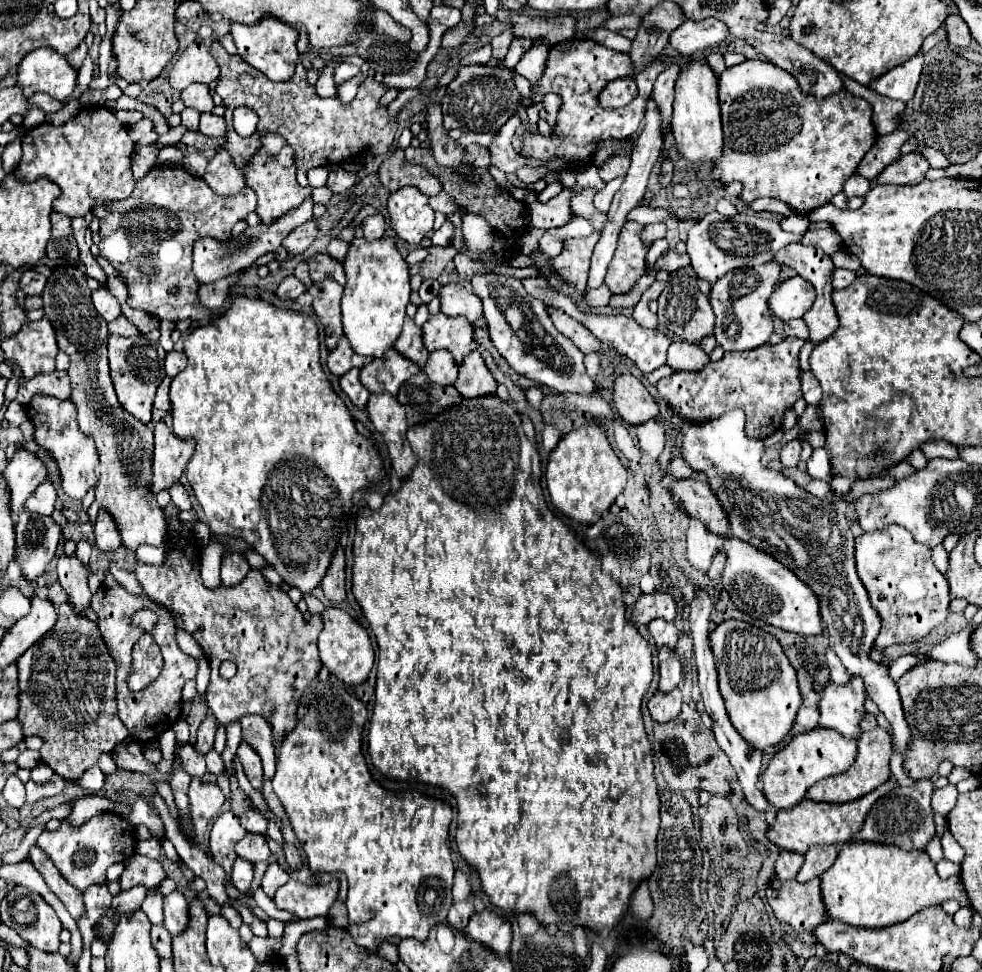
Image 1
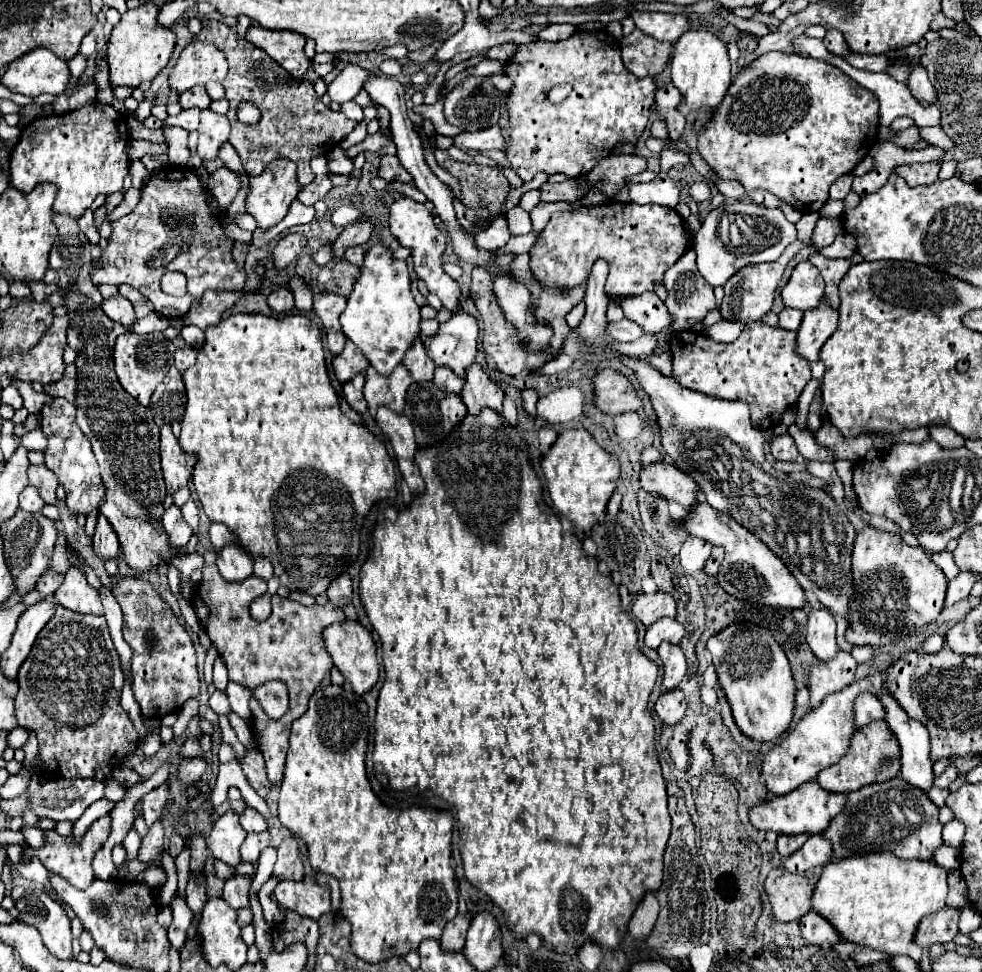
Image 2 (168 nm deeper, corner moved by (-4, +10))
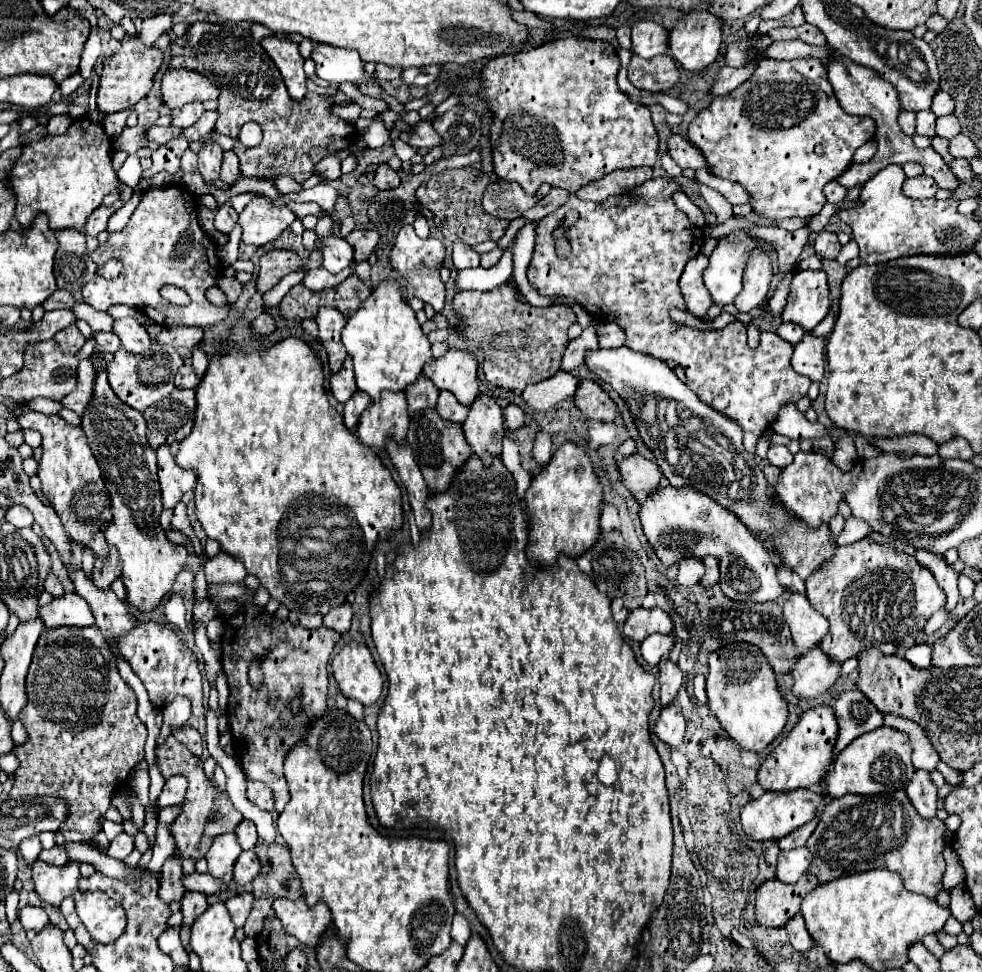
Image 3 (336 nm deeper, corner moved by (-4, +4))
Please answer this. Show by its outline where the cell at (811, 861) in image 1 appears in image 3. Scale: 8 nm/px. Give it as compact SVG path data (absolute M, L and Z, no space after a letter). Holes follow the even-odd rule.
M797 847L791 851L781 851L777 859L775 877L783 883L795 883L803 873L807 873L811 861L811 853L805 847Z

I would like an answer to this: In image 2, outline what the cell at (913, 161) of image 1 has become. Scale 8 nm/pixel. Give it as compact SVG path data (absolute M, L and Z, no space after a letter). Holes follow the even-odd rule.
M931 161L931 163L913 163L913 165L901 165L893 169L895 175L903 177L907 181L909 187L917 187L917 185L929 185L937 179L939 173L939 163Z

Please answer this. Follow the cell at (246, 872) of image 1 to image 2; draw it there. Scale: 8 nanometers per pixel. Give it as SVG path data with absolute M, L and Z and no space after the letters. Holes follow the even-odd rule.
M235 875L231 879L225 881L223 887L223 899L233 907L233 909L241 909L249 905L249 885L251 885L251 877L247 875Z

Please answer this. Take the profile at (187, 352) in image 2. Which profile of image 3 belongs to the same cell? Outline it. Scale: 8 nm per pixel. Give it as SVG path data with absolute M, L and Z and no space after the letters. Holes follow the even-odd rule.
M183 365L177 375L175 375L175 387L181 387L181 389L195 389L199 383L195 371L191 365Z

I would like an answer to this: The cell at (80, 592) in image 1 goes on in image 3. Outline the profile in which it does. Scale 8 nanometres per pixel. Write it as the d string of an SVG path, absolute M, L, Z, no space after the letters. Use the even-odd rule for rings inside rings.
M65 593L57 597L51 605L41 607L39 617L45 623L45 629L55 627L89 627L93 625L93 613L89 613L89 605L77 593Z

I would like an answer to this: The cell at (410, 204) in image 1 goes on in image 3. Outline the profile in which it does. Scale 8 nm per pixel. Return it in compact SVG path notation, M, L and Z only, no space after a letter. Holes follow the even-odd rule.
M405 225L399 235L397 241L389 253L389 263L395 271L399 271L399 275L405 279L405 293L407 297L417 297L423 303L429 303L437 313L443 309L445 305L445 285L439 279L439 269L443 265L443 257L445 257L445 247L443 241L439 239L419 239L415 229L411 225Z

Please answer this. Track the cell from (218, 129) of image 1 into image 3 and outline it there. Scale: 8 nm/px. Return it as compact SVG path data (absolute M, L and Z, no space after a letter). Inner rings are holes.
M211 143L199 151L199 173L203 175L205 183L213 185L215 181L219 181L221 157L223 157L223 149L217 143Z

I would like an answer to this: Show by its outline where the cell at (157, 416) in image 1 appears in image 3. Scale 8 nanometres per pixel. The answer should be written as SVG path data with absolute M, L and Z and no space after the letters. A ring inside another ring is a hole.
M173 389L173 393L157 405L151 405L143 417L147 421L147 441L151 449L161 445L171 445L173 441L183 441L195 421L195 391L193 389Z

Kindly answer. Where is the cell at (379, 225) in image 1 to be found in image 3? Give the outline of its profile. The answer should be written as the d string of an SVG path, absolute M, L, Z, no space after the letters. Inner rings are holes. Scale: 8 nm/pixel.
M329 219L317 223L315 227L315 233L321 241L321 253L323 253L323 267L329 271L329 273L339 273L343 271L345 267L349 267L353 263L353 247L331 233L331 227L329 227Z

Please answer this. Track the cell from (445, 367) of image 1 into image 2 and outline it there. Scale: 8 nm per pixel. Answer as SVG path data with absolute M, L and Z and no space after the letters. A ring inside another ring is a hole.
M437 367L437 369L435 369L433 383L435 383L437 387L441 387L441 391L459 393L461 387L463 387L463 377L459 377L457 373L449 371L449 367Z

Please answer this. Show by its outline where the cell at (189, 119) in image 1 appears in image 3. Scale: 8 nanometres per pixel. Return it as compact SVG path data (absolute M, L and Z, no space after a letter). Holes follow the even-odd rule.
M167 125L167 127L151 127L147 131L147 139L155 141L157 145L165 145L167 141L171 141L171 139L175 139L179 135L181 135L181 129L173 129L171 125Z

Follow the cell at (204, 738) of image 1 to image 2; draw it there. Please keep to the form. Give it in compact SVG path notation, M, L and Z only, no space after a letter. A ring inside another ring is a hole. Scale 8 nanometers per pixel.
M191 737L191 739L187 739L187 741L183 743L183 747L181 747L181 755L183 755L183 757L199 757L199 755L203 755L199 737Z

